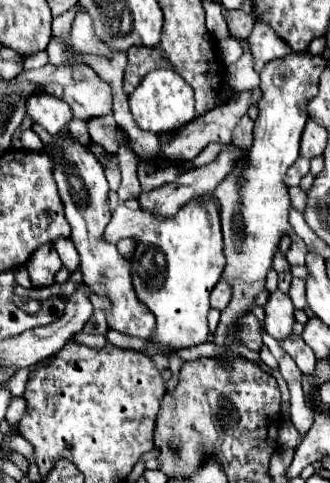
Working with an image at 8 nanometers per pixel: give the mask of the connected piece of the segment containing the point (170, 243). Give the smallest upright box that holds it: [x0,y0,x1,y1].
[105,197,225,349]

